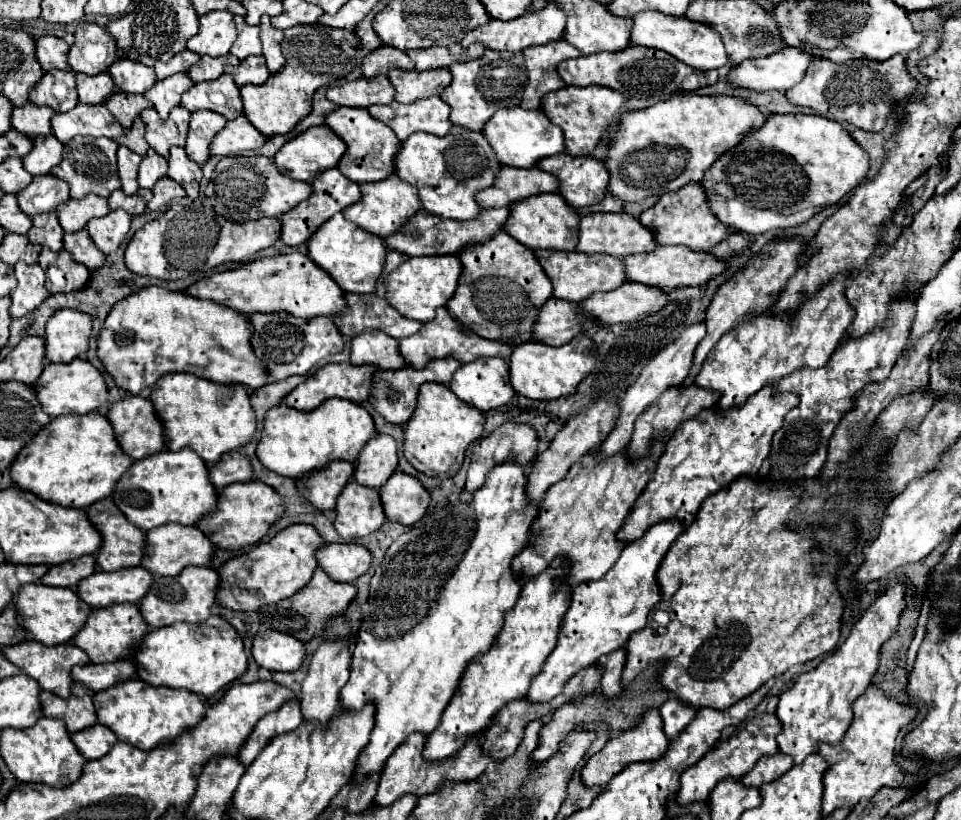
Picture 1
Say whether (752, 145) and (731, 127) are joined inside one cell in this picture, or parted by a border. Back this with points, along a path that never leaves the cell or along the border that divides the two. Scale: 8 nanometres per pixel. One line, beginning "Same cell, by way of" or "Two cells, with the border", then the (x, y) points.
Two cells, with the border (701, 182), (706, 171), (726, 151), (737, 147), (742, 142), (742, 139), (745, 139), (745, 136), (750, 134), (750, 131), (763, 127), (769, 114)

